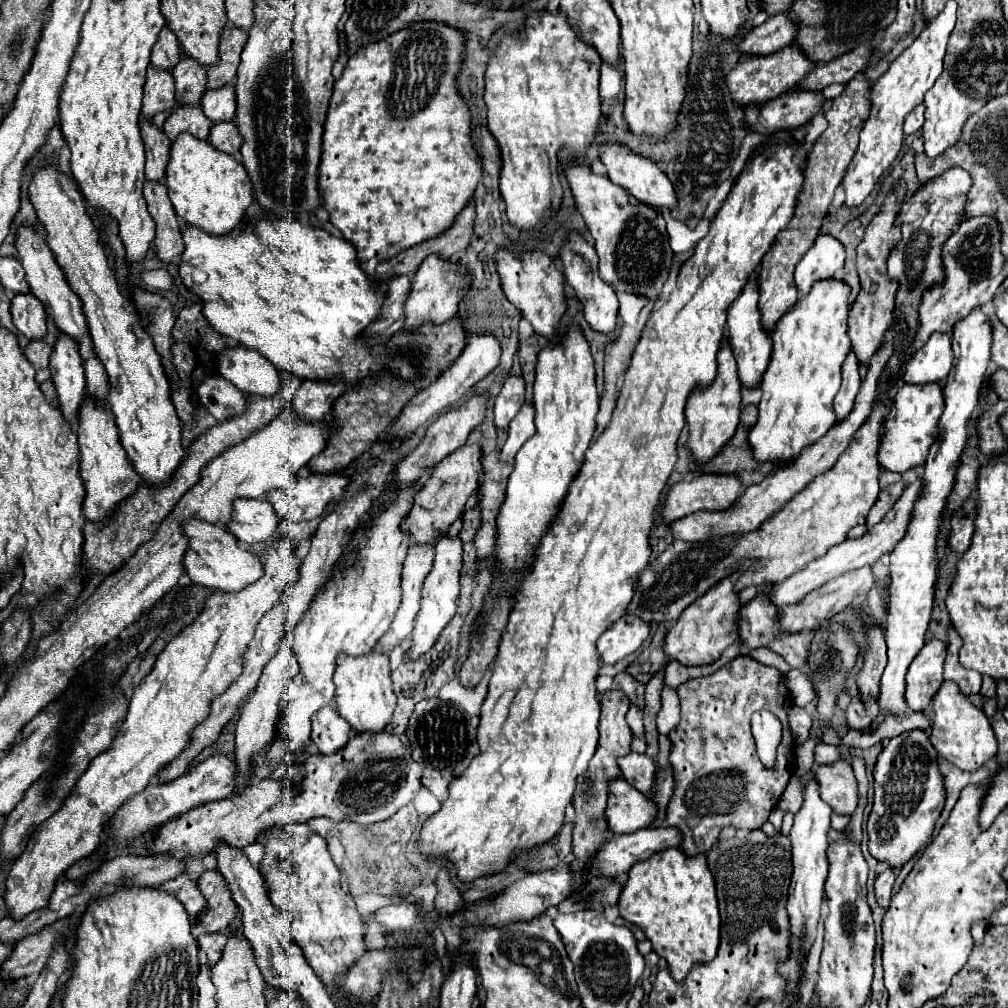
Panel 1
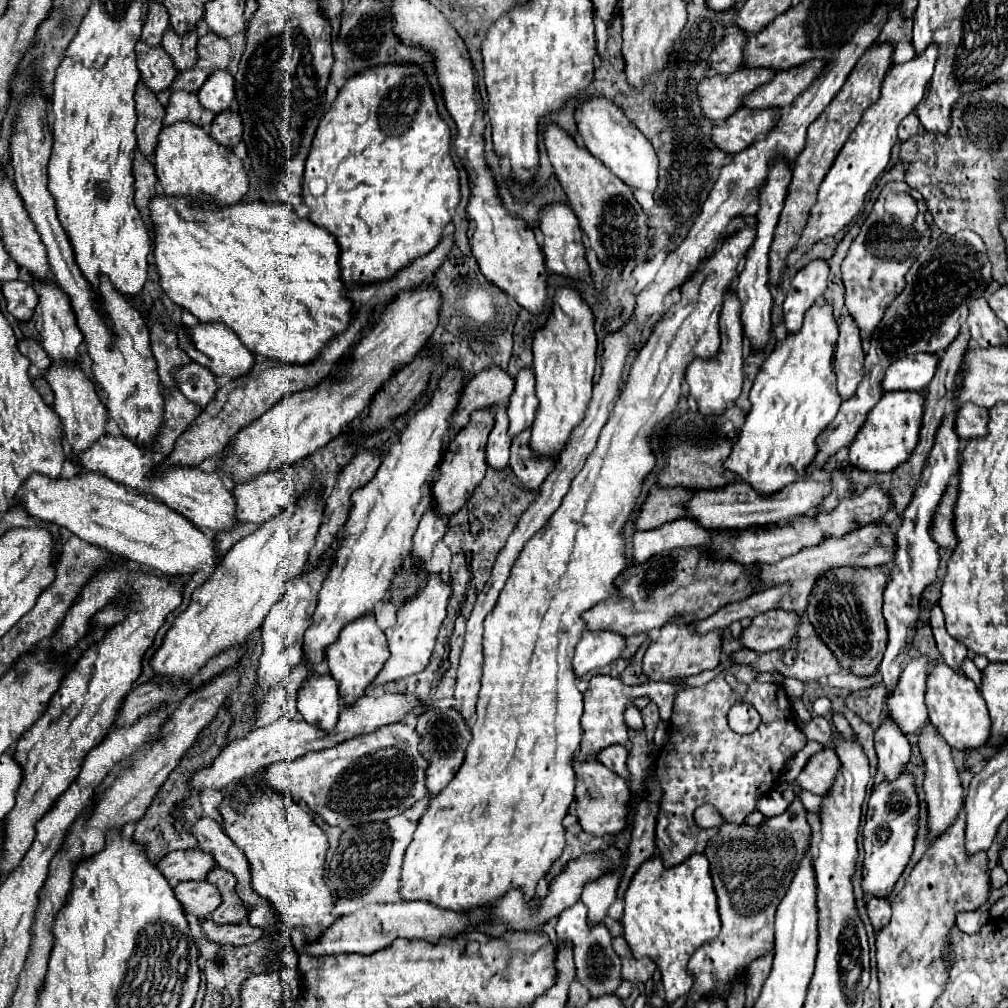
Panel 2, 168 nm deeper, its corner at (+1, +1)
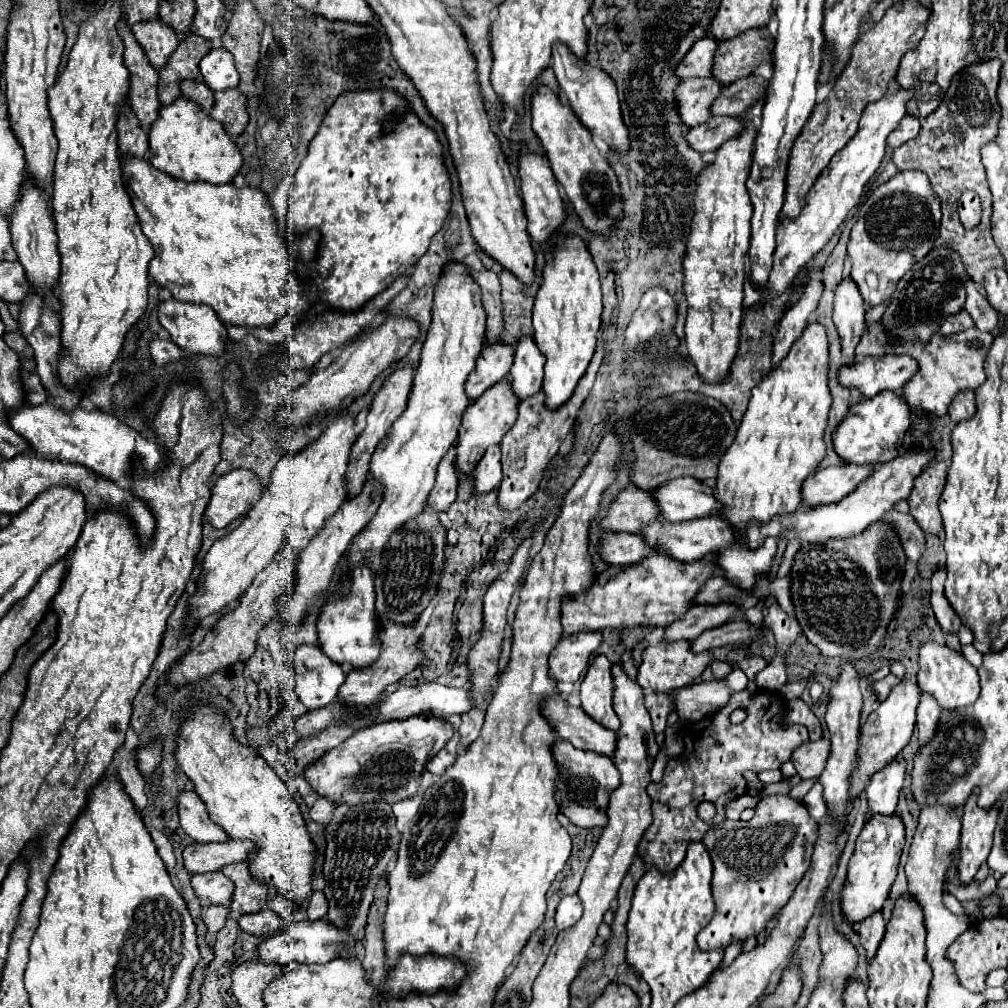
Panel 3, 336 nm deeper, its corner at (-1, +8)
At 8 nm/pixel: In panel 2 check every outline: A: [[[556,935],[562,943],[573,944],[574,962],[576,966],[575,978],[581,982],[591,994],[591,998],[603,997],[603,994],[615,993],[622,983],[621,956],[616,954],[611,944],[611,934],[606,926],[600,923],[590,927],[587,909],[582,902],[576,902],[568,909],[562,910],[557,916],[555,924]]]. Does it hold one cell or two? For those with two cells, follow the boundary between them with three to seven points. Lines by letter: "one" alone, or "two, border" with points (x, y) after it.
A: one

